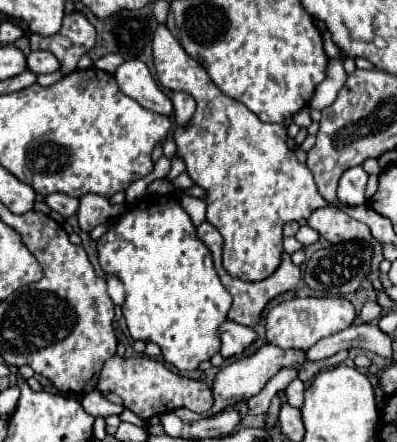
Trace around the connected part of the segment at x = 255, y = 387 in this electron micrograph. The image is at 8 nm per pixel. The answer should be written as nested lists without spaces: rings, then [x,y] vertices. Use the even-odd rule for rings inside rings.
[[[265,344],[265,346],[261,346],[255,354],[245,356],[245,358],[239,358],[239,360],[235,360],[233,364],[225,366],[223,370],[219,370],[219,374],[217,374],[215,380],[213,380],[213,396],[215,396],[215,404],[213,404],[213,408],[211,408],[207,414],[189,412],[187,408],[177,408],[175,414],[177,414],[179,418],[183,418],[183,422],[197,422],[197,420],[203,418],[203,416],[215,416],[215,414],[223,412],[227,406],[235,406],[235,404],[239,404],[239,402],[249,400],[251,396],[259,394],[259,390],[263,390],[263,386],[265,386],[279,370],[283,370],[283,368],[295,368],[295,370],[299,372],[297,378],[303,380],[303,382],[307,382],[307,380],[311,380],[316,374],[319,374],[323,368],[339,366],[345,358],[347,358],[347,352],[341,350],[341,352],[337,352],[335,356],[331,356],[331,358],[327,358],[327,360],[307,362],[307,356],[305,356],[303,350],[283,350],[283,348],[279,348],[279,346]]]

